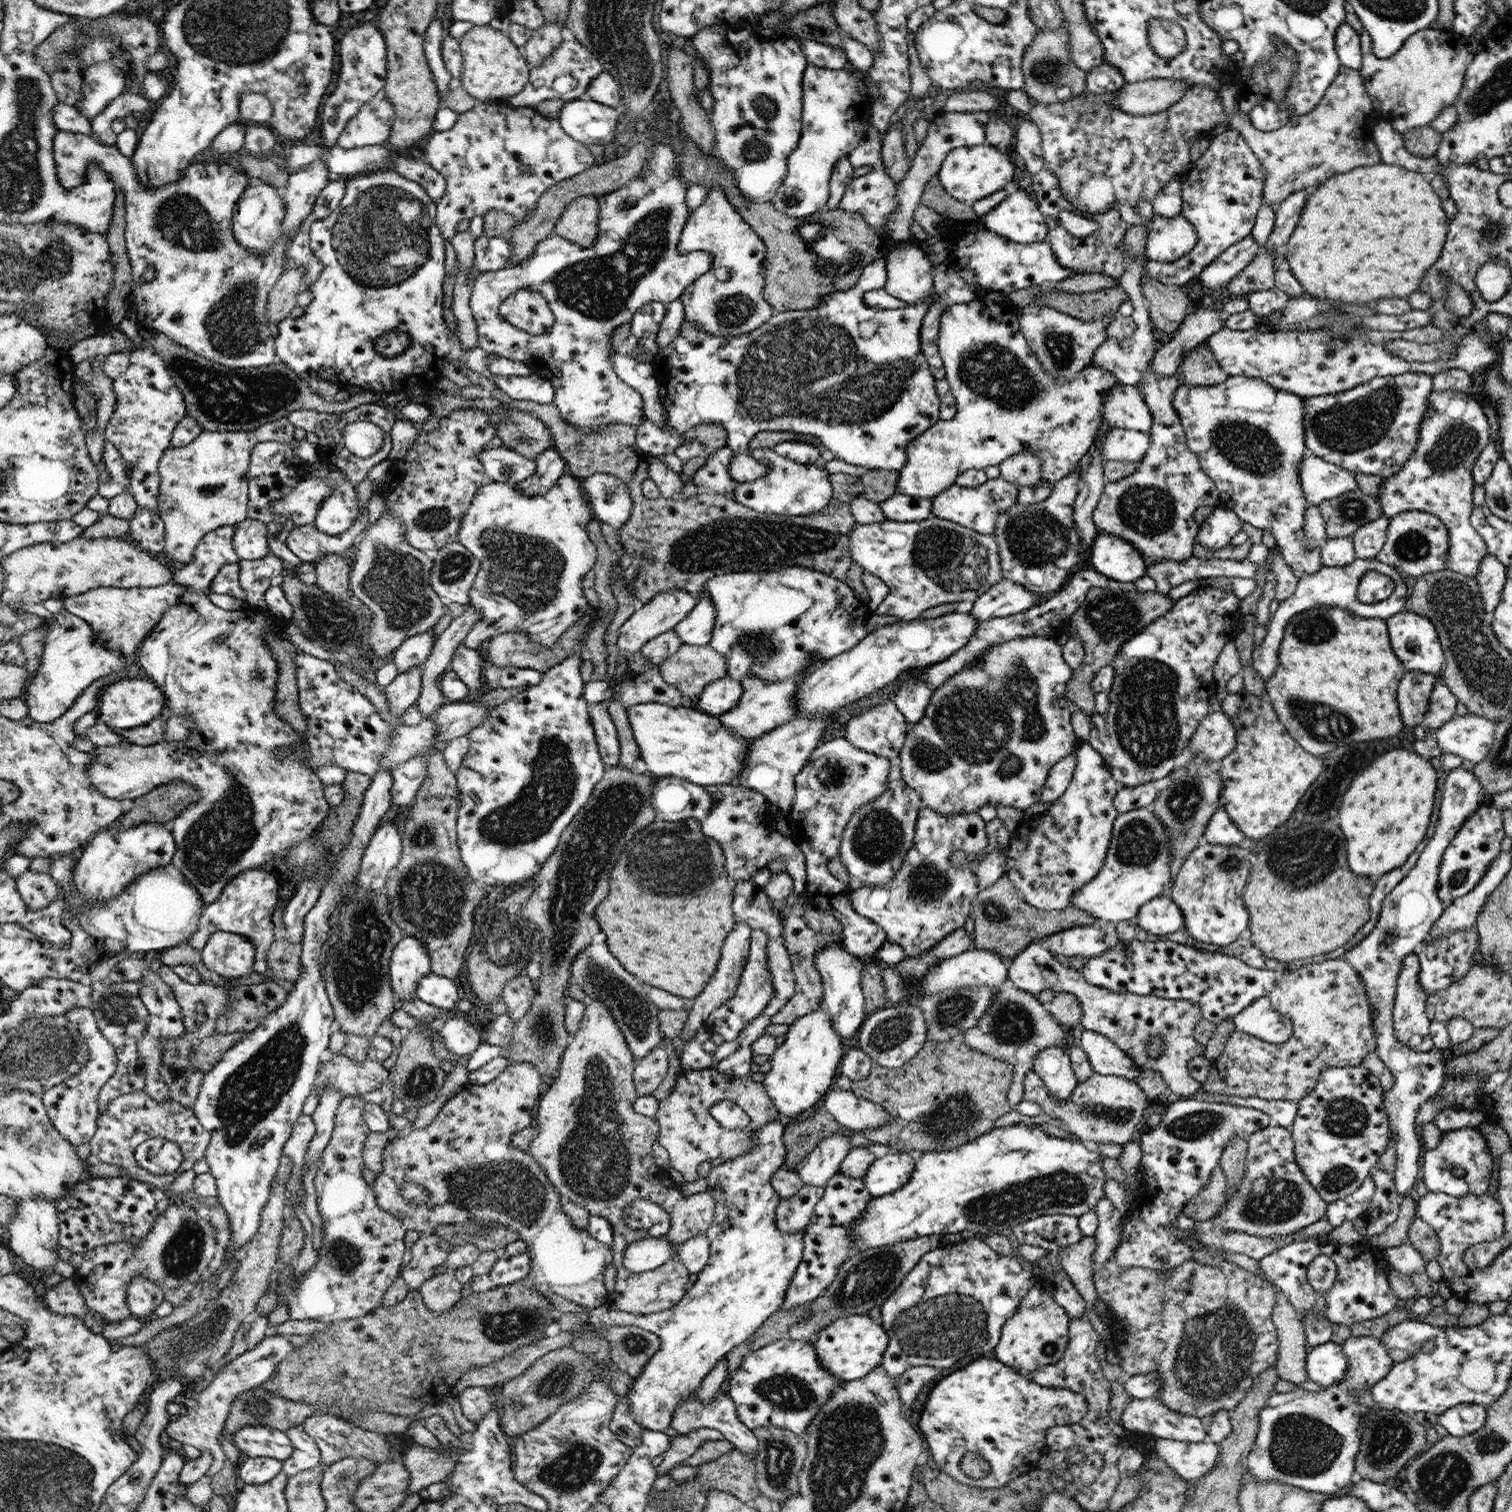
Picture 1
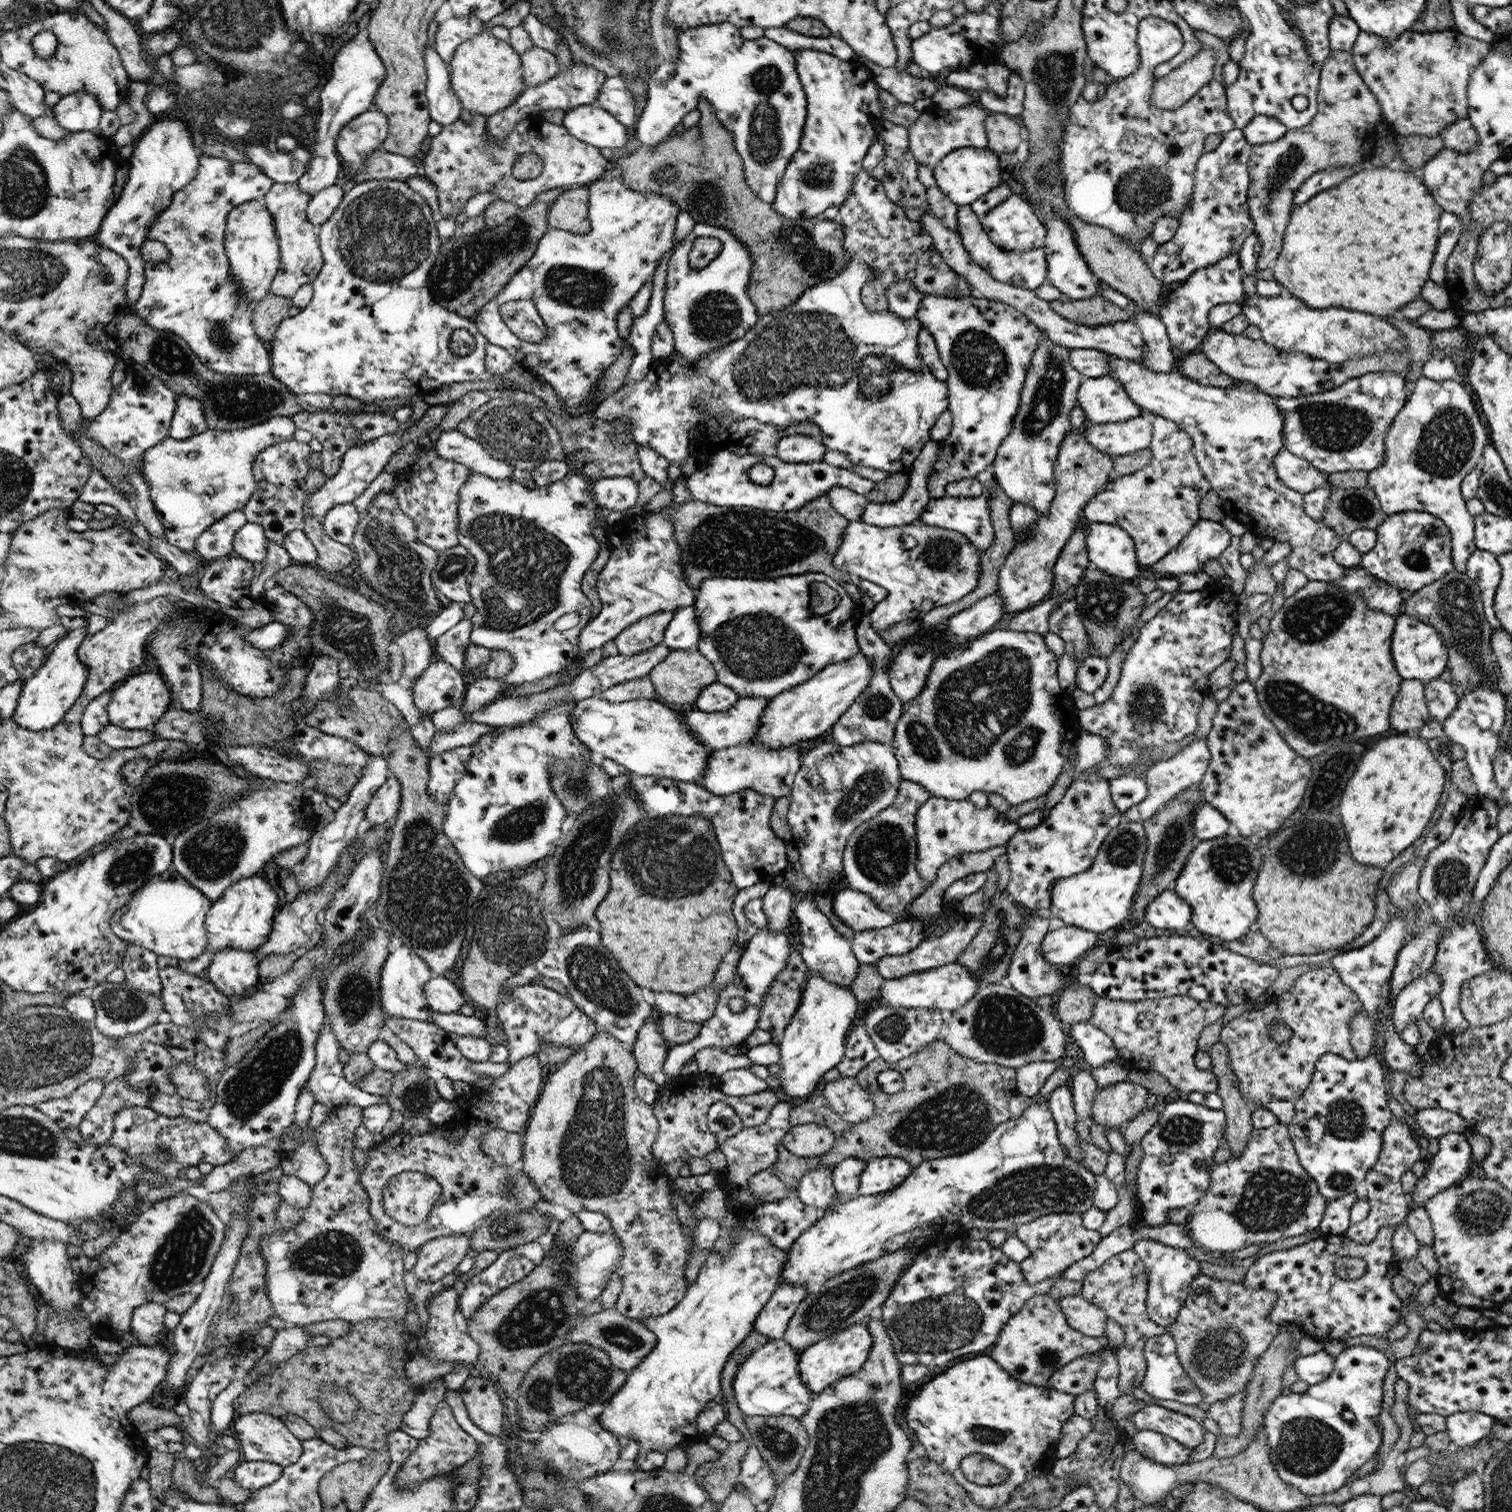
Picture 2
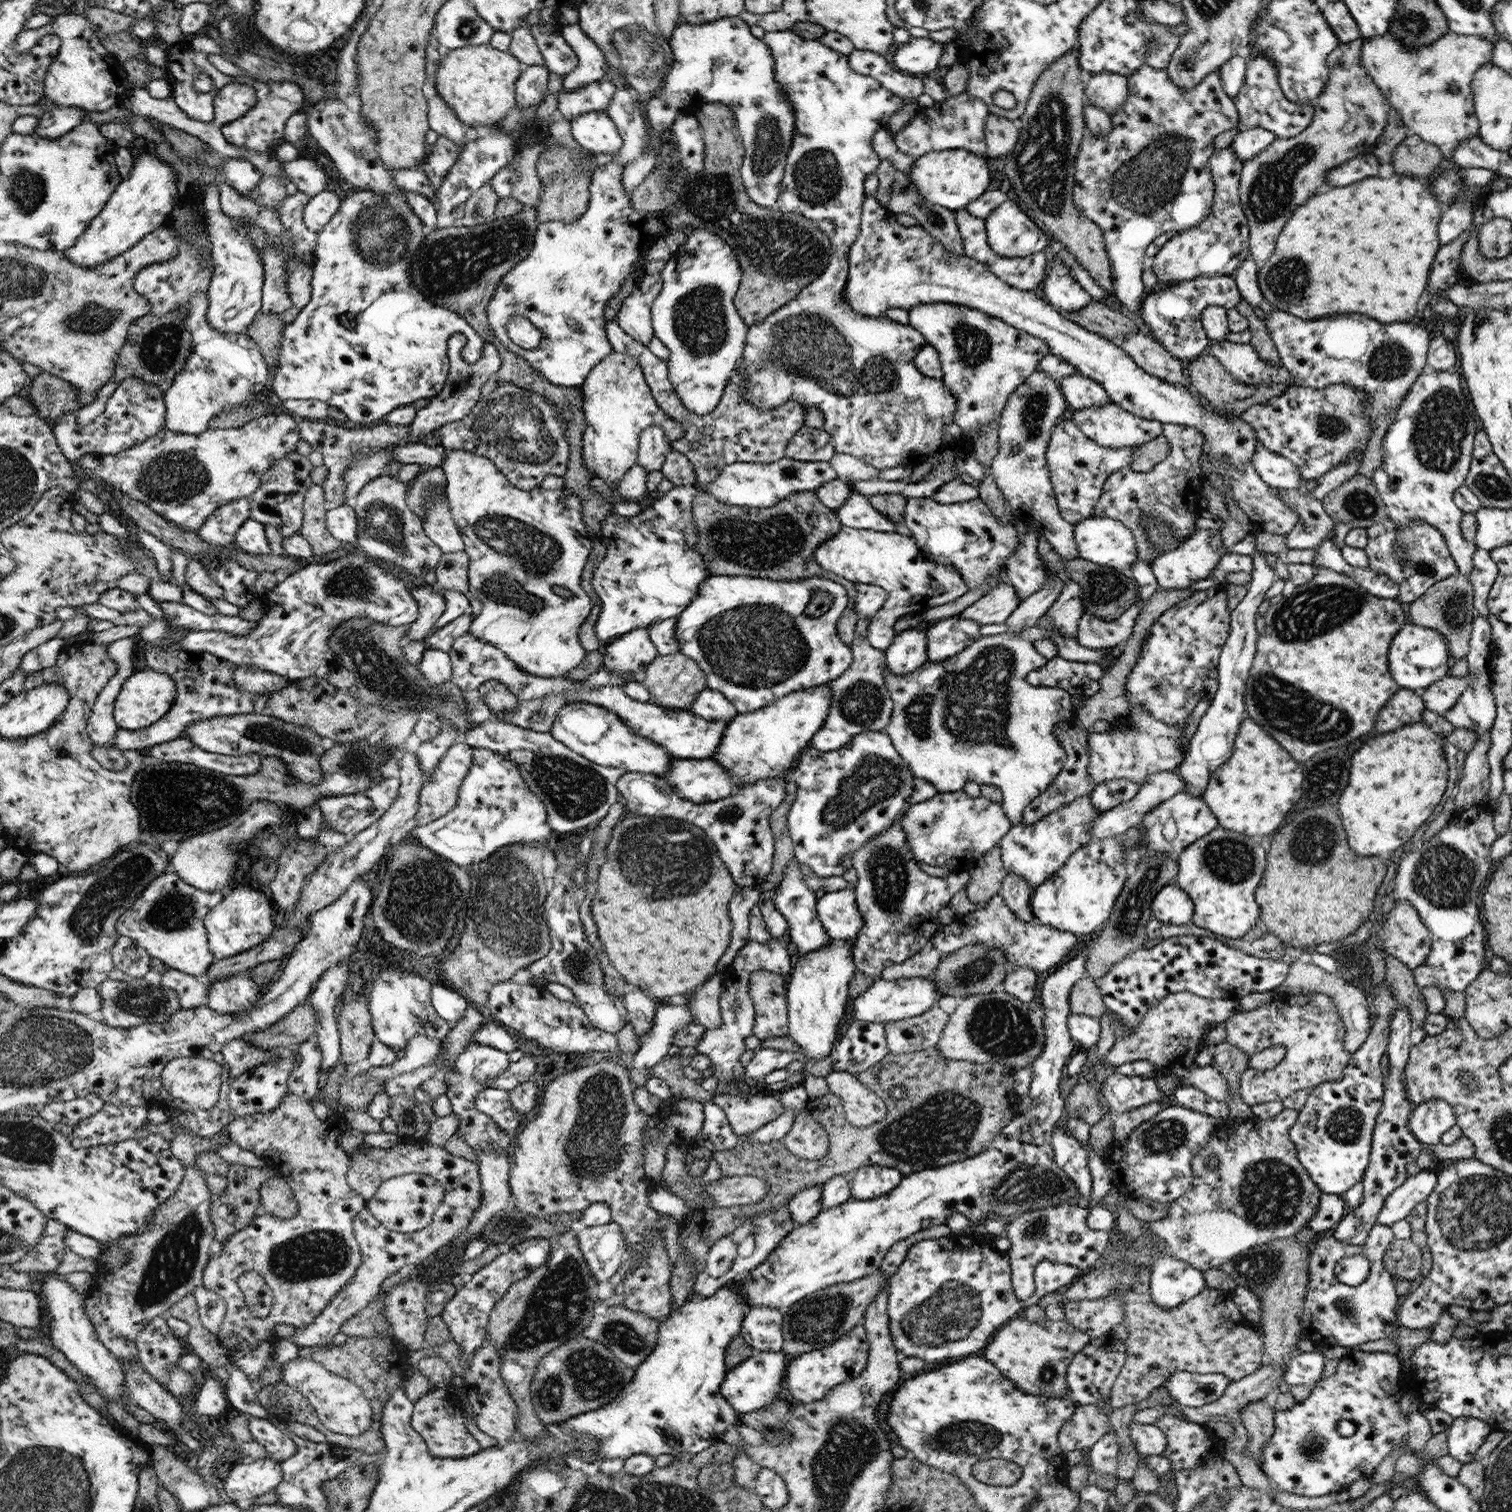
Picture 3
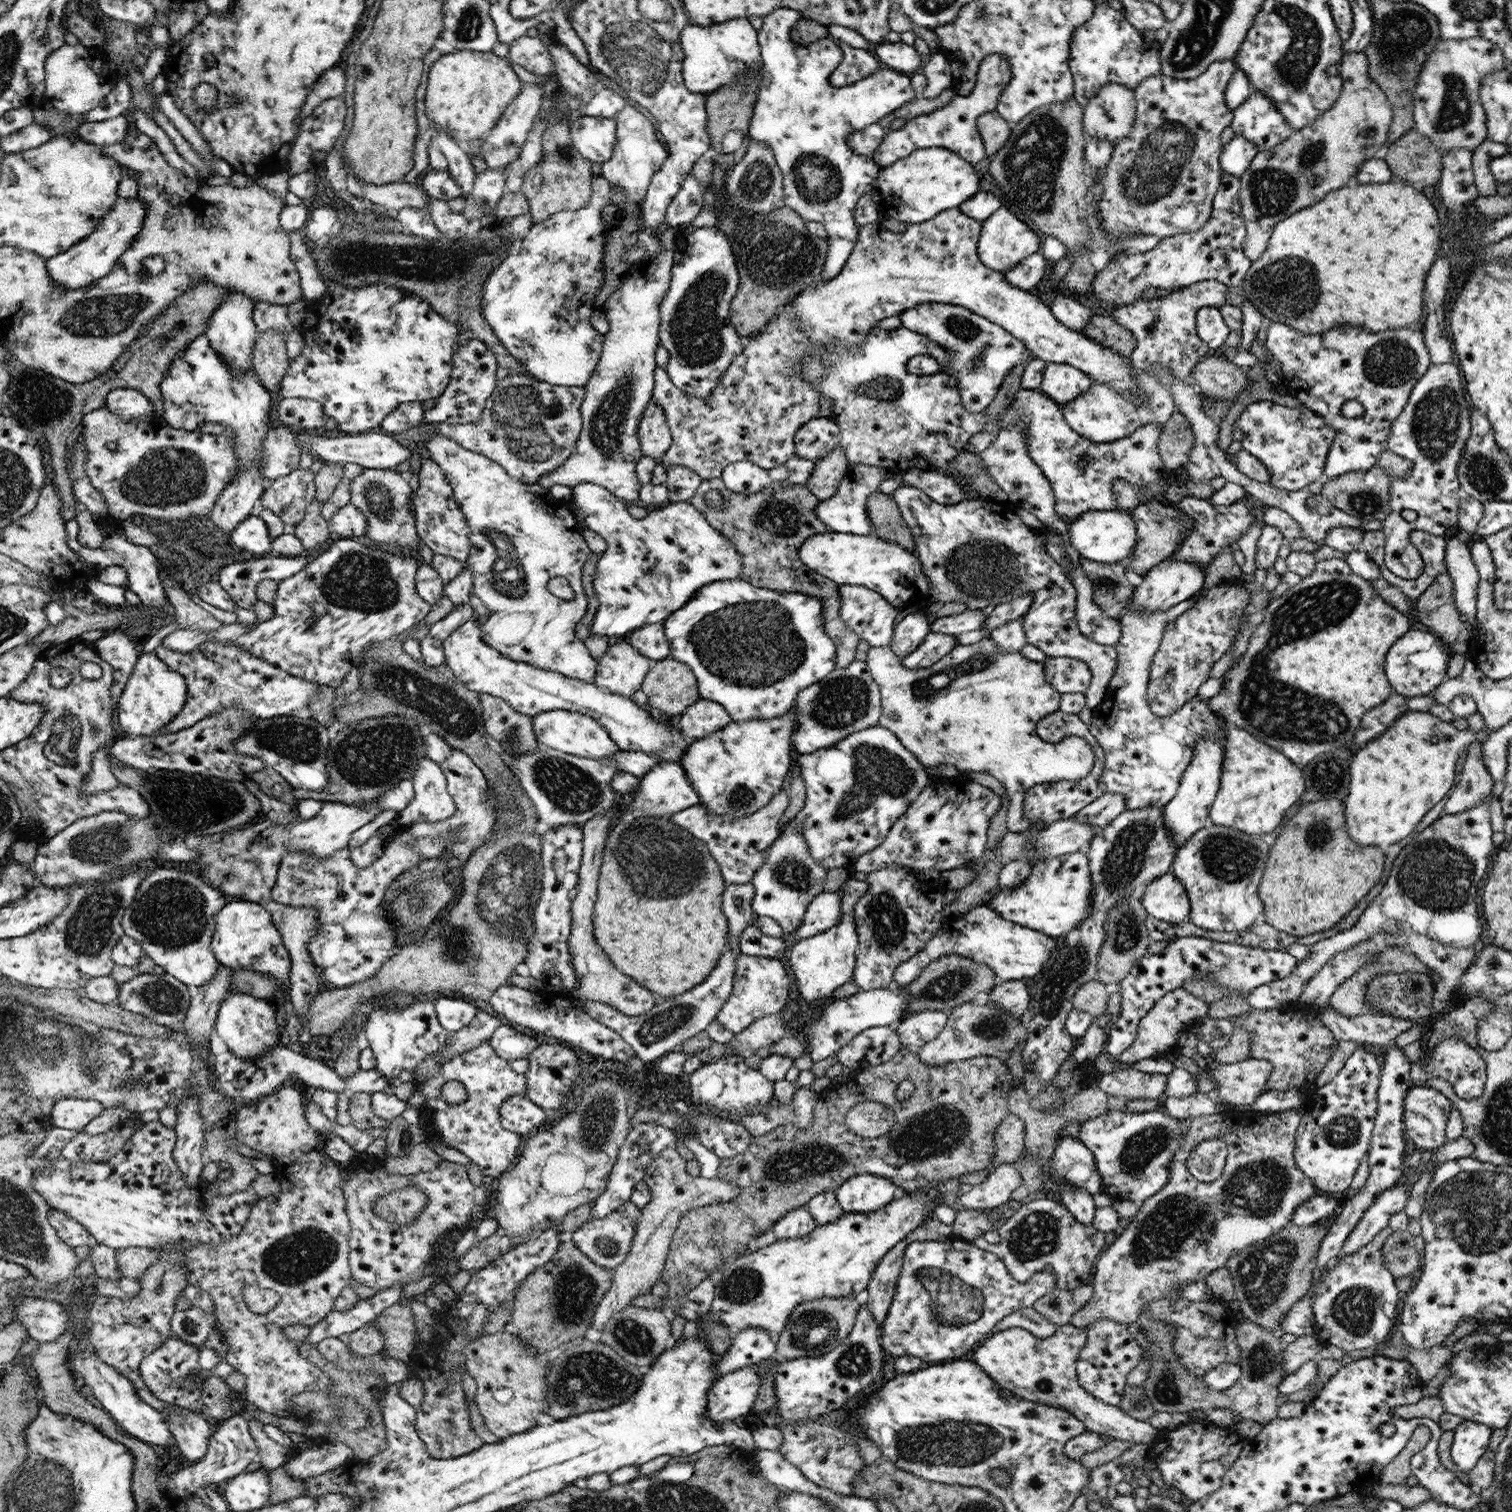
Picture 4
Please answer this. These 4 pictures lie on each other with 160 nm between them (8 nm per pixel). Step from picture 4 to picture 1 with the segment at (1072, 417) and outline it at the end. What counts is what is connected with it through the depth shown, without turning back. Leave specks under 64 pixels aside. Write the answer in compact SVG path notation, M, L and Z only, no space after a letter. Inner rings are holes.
M1112 427L1104 440L1101 440L1099 449L1106 461L1137 463L1145 458L1150 443L1147 432Z

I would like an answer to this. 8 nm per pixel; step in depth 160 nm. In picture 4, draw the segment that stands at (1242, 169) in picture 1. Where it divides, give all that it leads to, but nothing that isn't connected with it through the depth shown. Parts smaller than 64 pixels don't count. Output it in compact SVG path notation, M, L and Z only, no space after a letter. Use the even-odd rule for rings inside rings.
M1223 173L1220 186L1214 195L1212 213L1210 219L1194 232L1179 234L1176 236L1162 238L1152 249L1143 253L1124 252L1117 256L1112 263L1108 263L1103 270L1098 272L1091 284L1092 292L1098 300L1114 304L1120 307L1141 299L1141 294L1146 288L1156 288L1160 293L1182 289L1201 280L1217 280L1230 289L1237 289L1242 279L1246 276L1248 269L1253 263L1243 251L1246 236L1246 224L1241 216L1239 202L1239 190L1241 180L1231 174Z

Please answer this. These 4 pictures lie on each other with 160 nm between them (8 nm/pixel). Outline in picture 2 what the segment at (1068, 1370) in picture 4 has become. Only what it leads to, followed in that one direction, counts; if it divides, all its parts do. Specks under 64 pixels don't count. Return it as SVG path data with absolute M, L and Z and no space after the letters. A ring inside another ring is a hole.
M1046 1294L1033 1296L1024 1303L1019 1312L1004 1324L988 1354L1016 1380L1034 1386L1048 1386L1050 1377L1065 1364L1106 1347L1106 1336L1086 1336L1068 1325L1059 1301ZM1141 1430L1131 1436L1135 1449L1155 1463L1163 1465L1183 1465L1188 1462L1192 1449L1183 1444L1151 1430Z

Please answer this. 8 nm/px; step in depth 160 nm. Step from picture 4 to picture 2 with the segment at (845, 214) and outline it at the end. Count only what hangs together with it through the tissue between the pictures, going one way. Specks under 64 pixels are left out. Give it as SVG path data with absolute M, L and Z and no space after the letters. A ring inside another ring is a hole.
M810 49L792 51L808 98L808 118L798 151L778 183L772 206L781 216L809 220L818 218L830 206L842 207L849 198L854 183L864 177L864 158L885 120L873 74L862 61L840 60ZM852 260L847 264L845 269L842 269L834 278L825 280L821 282L817 286L810 287L808 291L805 291L801 298L797 300L792 306L782 309L781 311L777 311L776 313L772 313L771 315L764 315L760 316L760 320L756 326L752 328L748 332L748 334L744 335L741 339L735 340L733 343L725 344L724 346L714 348L714 351L711 351L704 357L704 359L698 361L697 364L686 363L684 361L684 367L682 367L681 362L681 354L674 353L672 355L654 360L654 363L651 364L649 368L648 374L642 378L642 380L634 381L625 383L621 388L619 388L614 394L611 394L606 400L603 400L597 407L595 412L593 413L594 416L602 419L604 421L610 421L611 418L618 418L619 416L623 416L625 419L630 418L633 422L633 440L638 444L638 446L642 447L652 447L656 452L661 453L662 456L666 457L666 460L669 460L671 464L679 464L680 467L686 462L691 454L689 452L689 445L690 445L690 436L692 436L692 430L694 427L699 427L704 421L708 420L708 418L714 418L718 420L720 415L730 415L734 417L737 421L739 420L746 420L749 418L753 418L759 420L761 423L768 423L771 425L776 425L779 427L787 427L791 424L796 424L802 422L803 420L812 420L814 424L817 424L821 430L821 439L825 444L825 447L828 451L835 450L841 452L842 454L846 454L848 458L856 464L856 466L868 466L868 468L876 468L876 470L885 470L886 472L893 472L893 473L900 473L909 471L911 464L918 458L922 447L929 441L931 438L931 428L934 426L934 423L937 421L937 418L946 410L949 410L949 398L948 398L948 391L947 391L947 384L945 381L939 381L936 377L933 376L933 372L930 372L930 369L926 366L926 363L922 361L922 356L919 352L918 346L918 335L921 331L921 324L919 320L914 316L912 318L902 318L890 310L876 312L870 308L867 308L867 305L861 300L861 292L865 288L865 283L873 281L875 279L875 272L873 272L873 268L869 268L869 264L864 264L863 262L859 262L858 260Z

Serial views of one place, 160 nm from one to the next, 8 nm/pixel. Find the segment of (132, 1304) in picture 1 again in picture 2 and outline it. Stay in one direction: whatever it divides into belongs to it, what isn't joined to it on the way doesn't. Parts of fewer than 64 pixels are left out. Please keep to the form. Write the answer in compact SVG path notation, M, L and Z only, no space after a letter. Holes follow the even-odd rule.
M150 1302L135 1310L130 1329L137 1334L137 1344L142 1346L161 1347L158 1334L162 1332L167 1309L164 1303Z

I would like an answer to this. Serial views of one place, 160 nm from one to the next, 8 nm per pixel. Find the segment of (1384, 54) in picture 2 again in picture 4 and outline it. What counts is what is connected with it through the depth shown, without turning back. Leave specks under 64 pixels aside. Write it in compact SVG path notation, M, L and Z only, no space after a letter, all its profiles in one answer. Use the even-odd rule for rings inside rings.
M1480 37L1462 40L1439 39L1423 64L1422 71L1418 76L1418 83L1412 92L1414 94L1412 104L1414 129L1426 136L1442 155L1446 154L1448 150L1456 150L1456 148L1474 151L1474 148L1478 148L1484 140L1487 140L1486 114L1478 96L1482 79L1490 73L1504 69L1506 69L1504 53L1497 44L1490 40Z

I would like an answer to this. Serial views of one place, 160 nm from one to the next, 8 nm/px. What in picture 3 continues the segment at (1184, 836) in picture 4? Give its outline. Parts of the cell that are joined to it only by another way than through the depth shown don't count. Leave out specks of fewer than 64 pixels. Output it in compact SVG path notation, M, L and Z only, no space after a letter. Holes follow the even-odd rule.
M1254 551L1251 556L1254 562L1252 570L1252 581L1248 586L1248 594L1231 611L1230 633L1221 650L1221 655L1217 664L1218 670L1218 691L1214 698L1210 700L1210 707L1200 718L1195 734L1190 738L1186 756L1181 762L1179 774L1181 779L1187 784L1186 790L1192 795L1202 797L1209 778L1213 772L1226 762L1233 753L1233 746L1239 726L1245 719L1244 690L1246 690L1246 679L1249 675L1250 667L1253 665L1255 657L1257 636L1259 632L1255 628L1257 620L1258 606L1262 604L1268 589L1278 580L1275 570L1272 570L1264 558L1263 552Z

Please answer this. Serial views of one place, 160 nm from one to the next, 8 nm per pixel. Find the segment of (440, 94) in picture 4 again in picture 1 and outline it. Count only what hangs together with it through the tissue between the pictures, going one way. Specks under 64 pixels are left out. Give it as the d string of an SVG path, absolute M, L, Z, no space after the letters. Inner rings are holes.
M476 25L460 40L464 72L458 84L481 103L499 104L523 91L528 83L528 66L510 36L486 25Z

